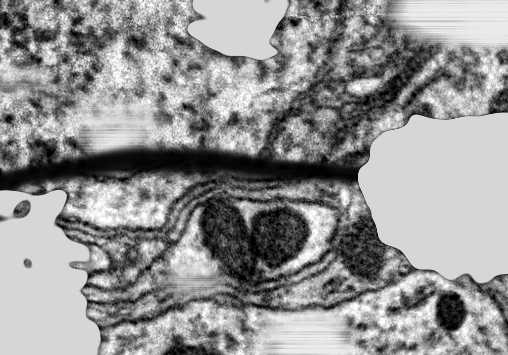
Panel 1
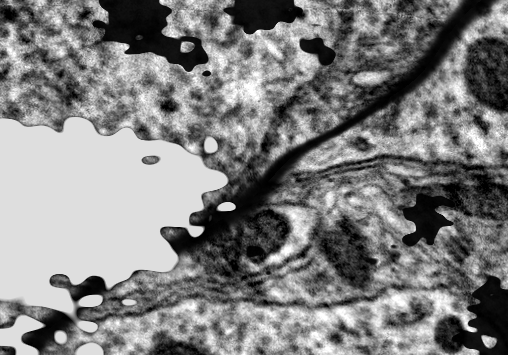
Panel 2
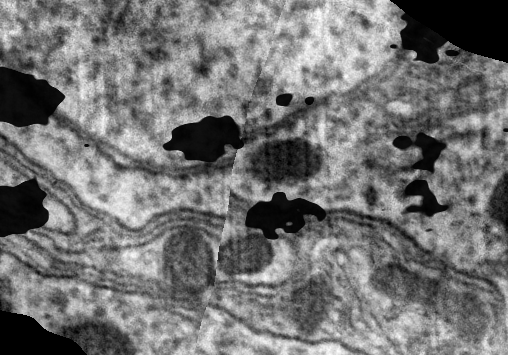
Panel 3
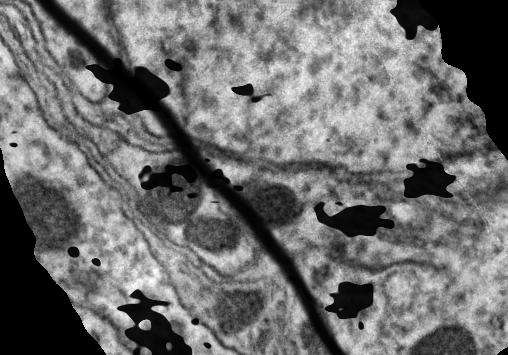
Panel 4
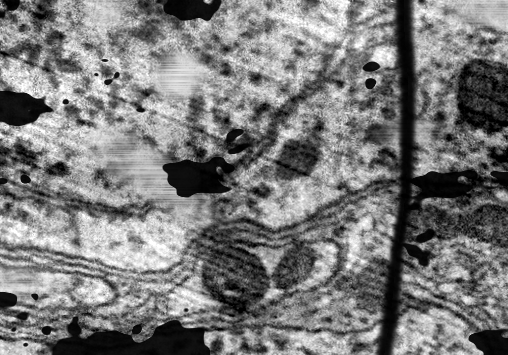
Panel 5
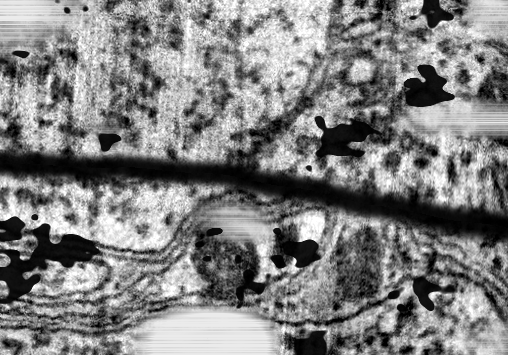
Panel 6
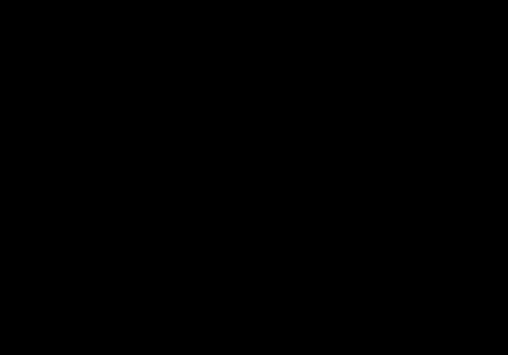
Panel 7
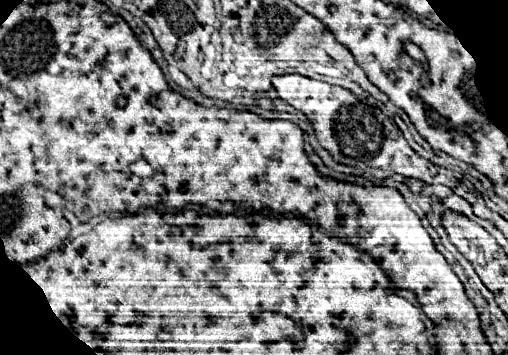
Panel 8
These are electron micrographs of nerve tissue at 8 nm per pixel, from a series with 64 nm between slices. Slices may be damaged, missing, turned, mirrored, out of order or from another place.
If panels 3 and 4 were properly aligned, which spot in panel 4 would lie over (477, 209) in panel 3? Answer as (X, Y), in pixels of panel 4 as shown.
(404, 342)

